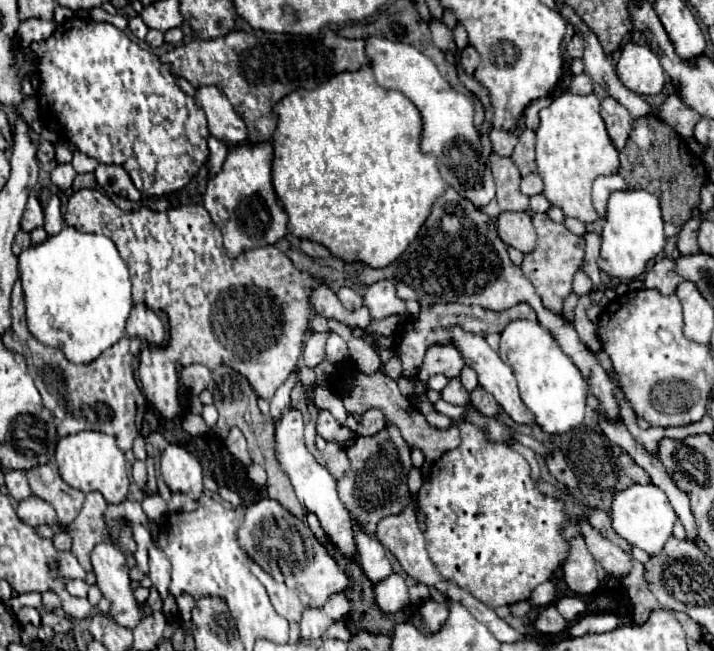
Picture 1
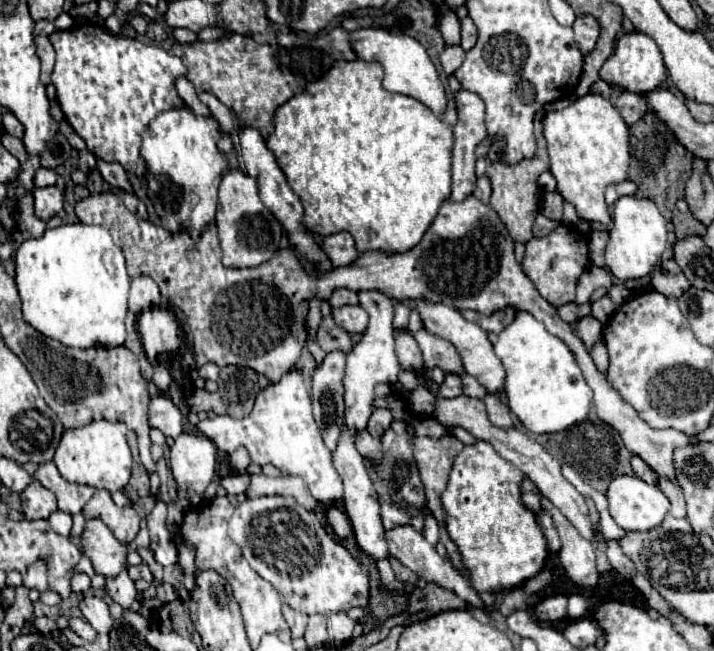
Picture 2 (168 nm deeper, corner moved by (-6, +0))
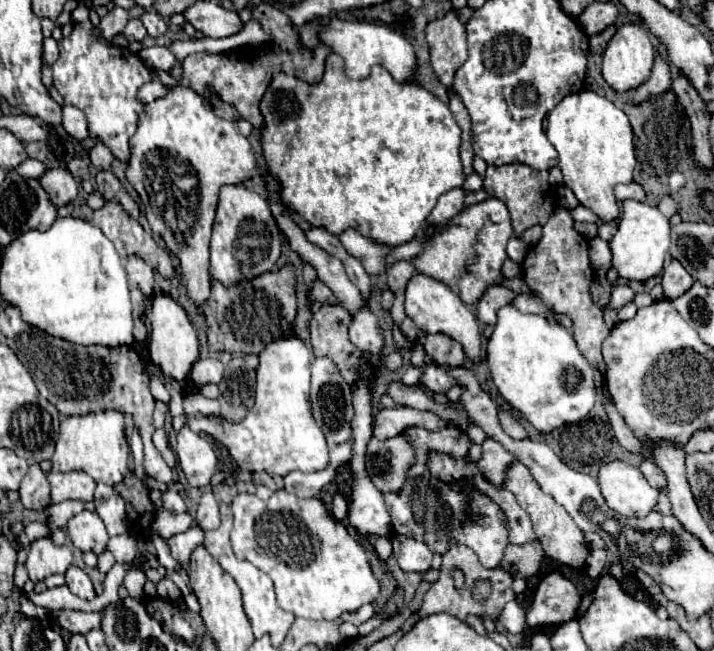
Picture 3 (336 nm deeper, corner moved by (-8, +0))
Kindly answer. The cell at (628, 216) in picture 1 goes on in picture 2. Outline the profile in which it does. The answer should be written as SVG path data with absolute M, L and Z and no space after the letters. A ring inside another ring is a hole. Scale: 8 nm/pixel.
M623 196L615 202L613 228L609 230L609 242L605 248L605 264L619 280L643 278L651 274L661 254L667 248L667 222L657 210L653 200Z

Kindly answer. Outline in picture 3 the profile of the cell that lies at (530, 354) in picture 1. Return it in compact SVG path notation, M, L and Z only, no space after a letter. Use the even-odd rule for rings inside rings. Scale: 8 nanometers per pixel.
M503 306L497 316L495 330L487 342L487 366L491 378L501 396L537 428L539 432L551 432L553 428L583 420L595 404L595 368L579 352L575 338L561 324L551 324L545 316L521 314L515 306Z

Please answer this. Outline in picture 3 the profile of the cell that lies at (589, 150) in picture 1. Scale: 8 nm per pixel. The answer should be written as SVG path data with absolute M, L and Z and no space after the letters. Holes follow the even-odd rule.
M583 90L583 92L563 98L551 110L551 114L547 118L547 138L559 152L559 166L563 170L565 186L569 186L573 190L573 194L577 196L581 206L593 210L603 222L617 220L619 208L617 208L617 198L613 194L613 188L617 184L629 184L633 180L633 170L637 164L635 146L633 146L633 130L631 130L627 114L621 108L617 108L613 102L609 102L607 98L603 98L591 90Z

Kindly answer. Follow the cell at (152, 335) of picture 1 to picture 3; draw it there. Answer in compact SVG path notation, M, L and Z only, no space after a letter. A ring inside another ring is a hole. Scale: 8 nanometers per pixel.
M131 254L125 258L125 268L129 274L129 284L139 288L145 296L151 296L153 292L153 268L145 264L143 258Z

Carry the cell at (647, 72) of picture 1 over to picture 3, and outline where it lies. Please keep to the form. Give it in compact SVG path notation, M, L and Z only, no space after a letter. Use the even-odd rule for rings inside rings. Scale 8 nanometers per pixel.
M625 24L615 32L615 36L609 40L609 44L603 52L603 78L617 92L633 90L649 78L653 58L655 58L655 50L653 50L653 44L651 44L647 32L641 26Z

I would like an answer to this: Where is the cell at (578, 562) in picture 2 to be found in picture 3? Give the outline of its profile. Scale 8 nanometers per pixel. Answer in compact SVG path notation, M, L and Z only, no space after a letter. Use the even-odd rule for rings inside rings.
M515 462L515 464L511 464L511 468L507 468L507 480L503 482L503 488L513 492L519 506L529 514L537 540L541 542L547 556L551 556L553 560L559 560L567 566L573 566L573 568L581 568L585 564L589 548L585 544L583 532L577 528L577 524L571 520L571 516L567 514L567 510L561 504L557 504L551 496L541 492L541 488L535 484L533 476L529 474L529 470L523 464Z

